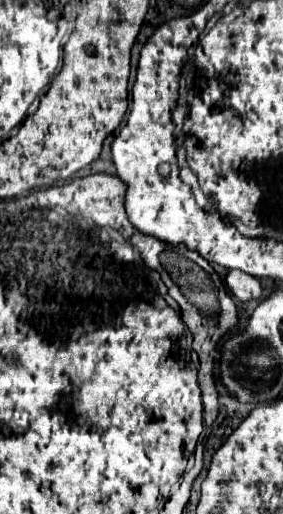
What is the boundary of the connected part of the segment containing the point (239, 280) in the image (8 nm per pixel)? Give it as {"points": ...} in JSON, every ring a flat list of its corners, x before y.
{"points":[[228,271,226,277,226,285,232,291,232,295,236,295,236,299,240,301,250,301,250,299,260,299,262,297,262,285,256,277,246,275,242,271]]}

